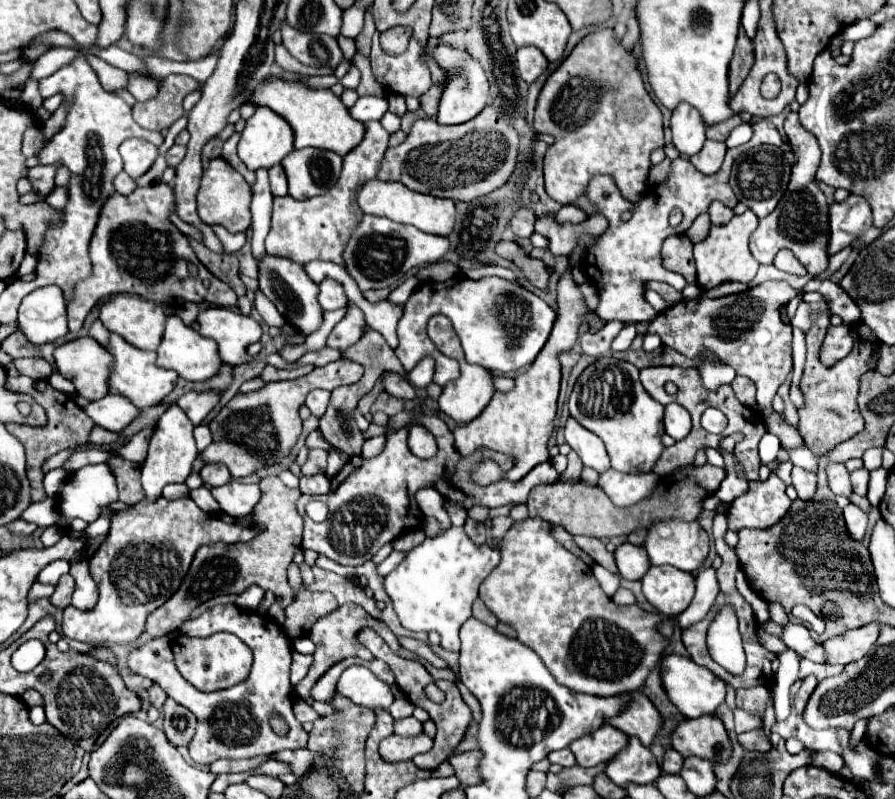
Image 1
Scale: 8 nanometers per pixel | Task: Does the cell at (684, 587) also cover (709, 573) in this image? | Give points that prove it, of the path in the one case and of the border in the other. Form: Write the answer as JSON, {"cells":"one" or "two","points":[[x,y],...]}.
{"cells":"two","points":[[677,617],[689,608],[689,605],[692,603],[692,600],[694,599],[694,574]]}

